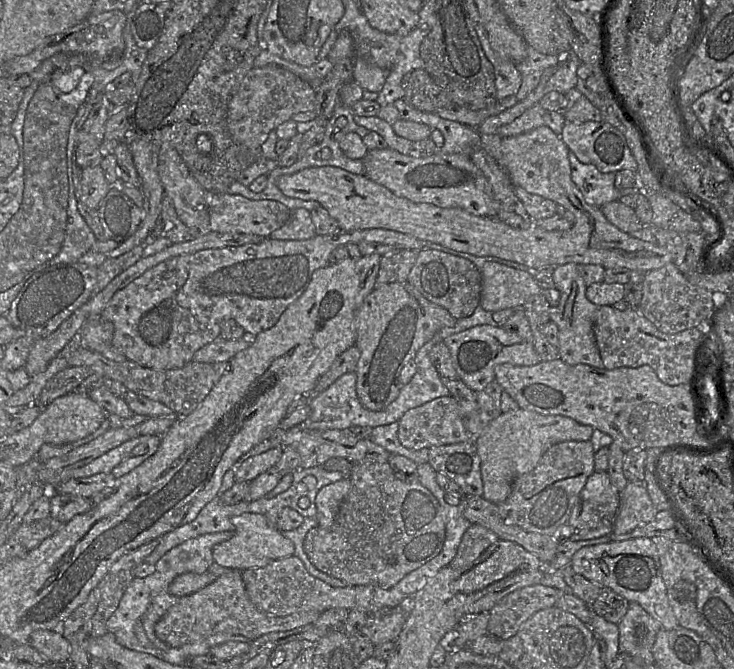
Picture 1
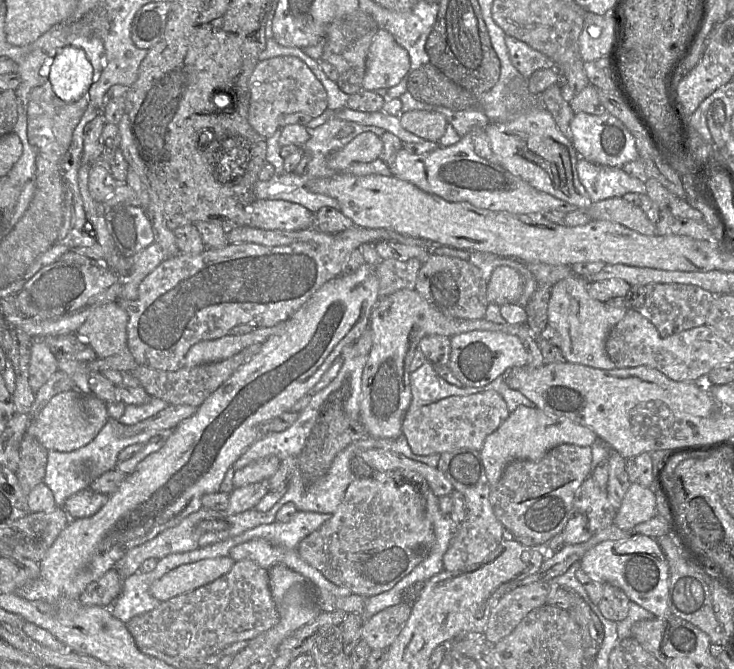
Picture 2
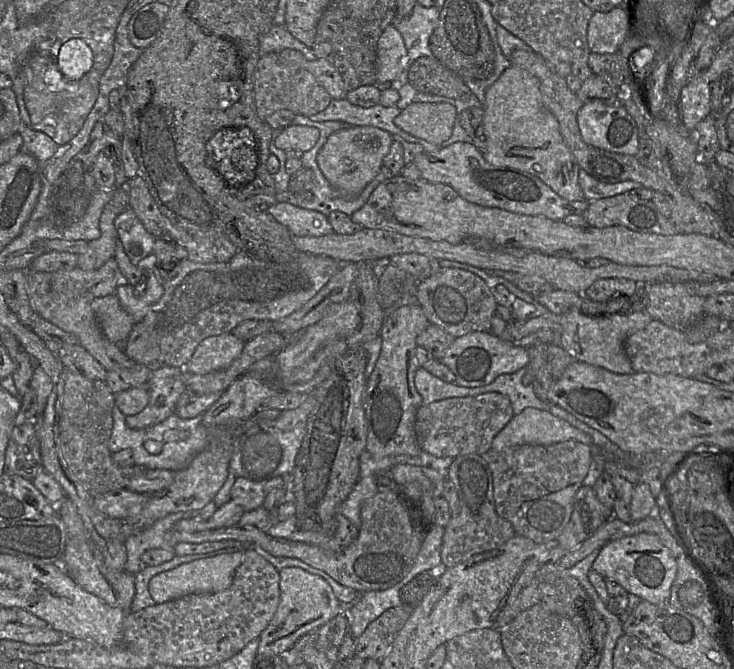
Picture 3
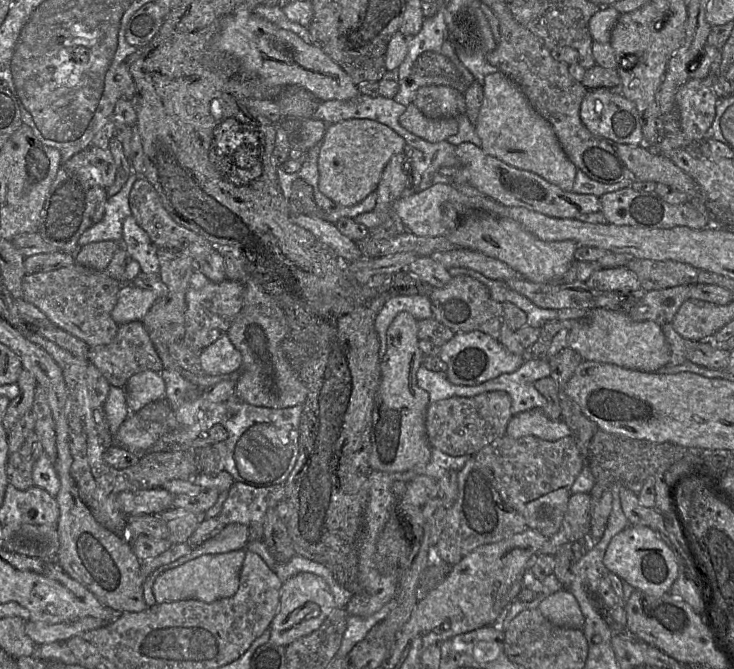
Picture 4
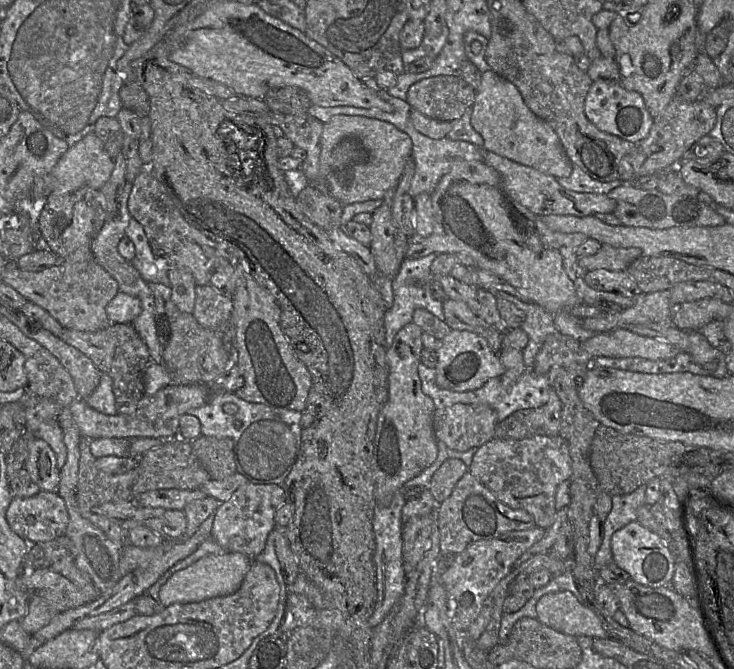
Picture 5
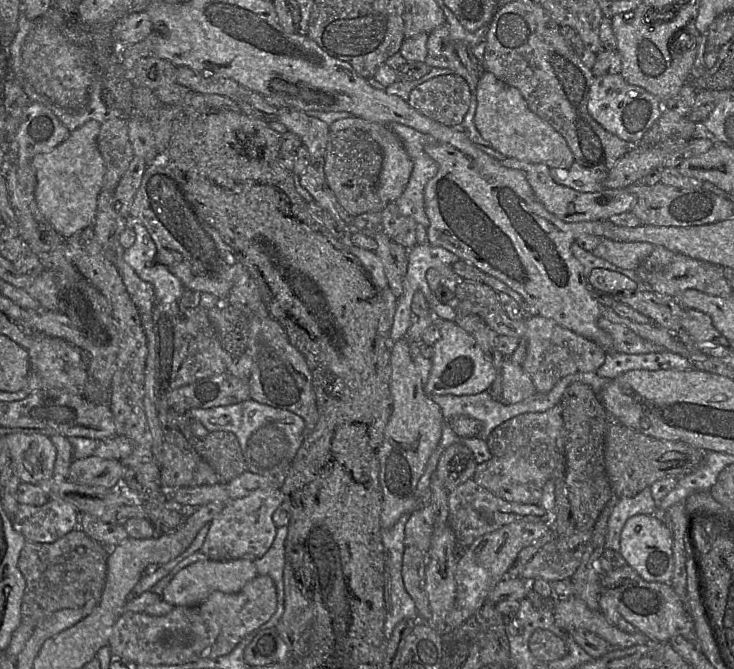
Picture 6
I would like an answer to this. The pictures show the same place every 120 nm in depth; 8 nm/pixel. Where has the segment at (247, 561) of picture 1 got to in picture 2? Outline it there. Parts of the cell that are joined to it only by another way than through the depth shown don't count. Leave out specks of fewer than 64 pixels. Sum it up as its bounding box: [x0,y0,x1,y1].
[228,538,283,570]

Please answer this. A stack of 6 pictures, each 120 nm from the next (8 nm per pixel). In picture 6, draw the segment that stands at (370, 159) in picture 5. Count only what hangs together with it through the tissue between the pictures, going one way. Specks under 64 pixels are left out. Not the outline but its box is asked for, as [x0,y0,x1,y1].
[329,116,413,204]

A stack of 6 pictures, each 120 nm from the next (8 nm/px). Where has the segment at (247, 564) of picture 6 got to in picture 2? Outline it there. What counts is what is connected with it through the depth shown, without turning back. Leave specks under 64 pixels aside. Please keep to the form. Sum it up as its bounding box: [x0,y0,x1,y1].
[150,556,235,602]

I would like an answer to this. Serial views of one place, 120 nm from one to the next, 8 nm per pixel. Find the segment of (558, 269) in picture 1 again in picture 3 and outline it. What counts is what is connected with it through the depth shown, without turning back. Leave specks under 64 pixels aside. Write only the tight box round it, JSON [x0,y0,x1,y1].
[559,308,652,374]

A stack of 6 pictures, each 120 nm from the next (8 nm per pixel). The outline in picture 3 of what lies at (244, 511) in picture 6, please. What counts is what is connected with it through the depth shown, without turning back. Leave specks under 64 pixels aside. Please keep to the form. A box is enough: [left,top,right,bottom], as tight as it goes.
[231,477,287,512]

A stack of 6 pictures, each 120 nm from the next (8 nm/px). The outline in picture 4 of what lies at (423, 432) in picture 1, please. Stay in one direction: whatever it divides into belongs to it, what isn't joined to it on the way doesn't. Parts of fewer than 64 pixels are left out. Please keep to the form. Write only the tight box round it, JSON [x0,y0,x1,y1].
[426,391,511,456]

